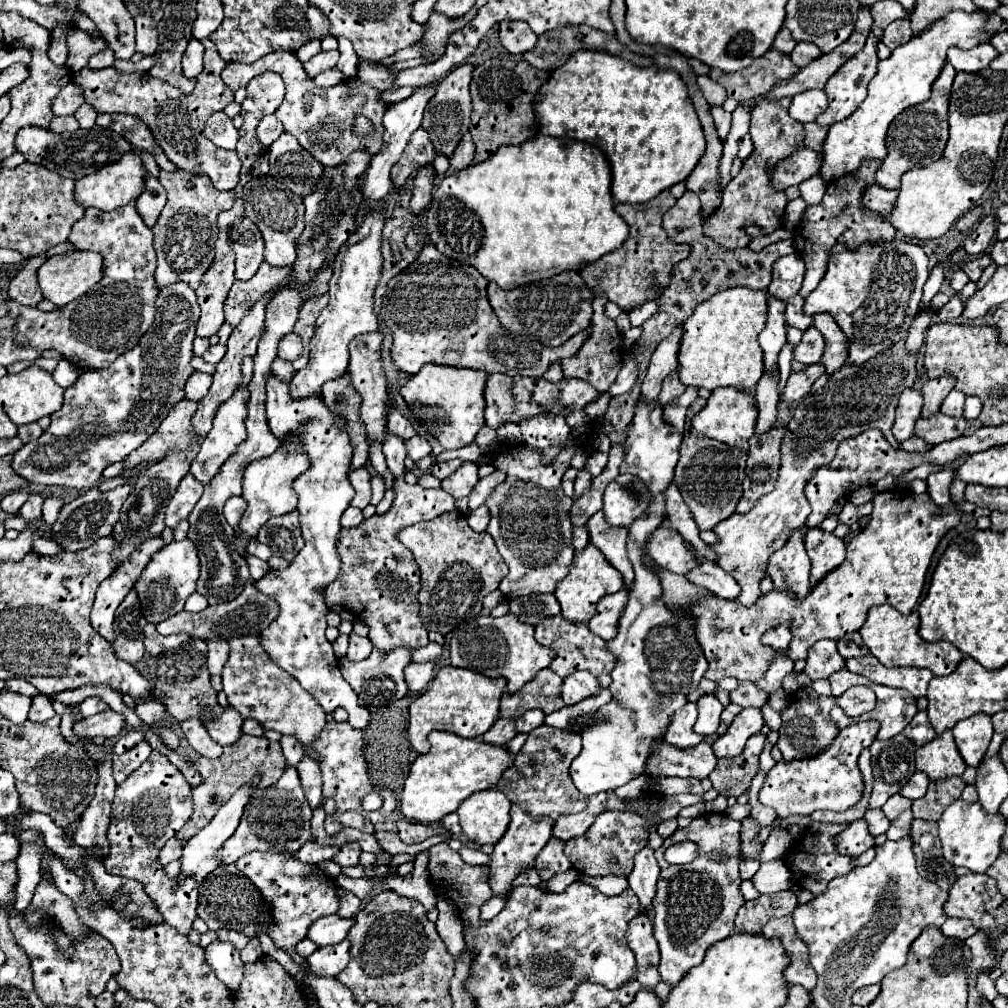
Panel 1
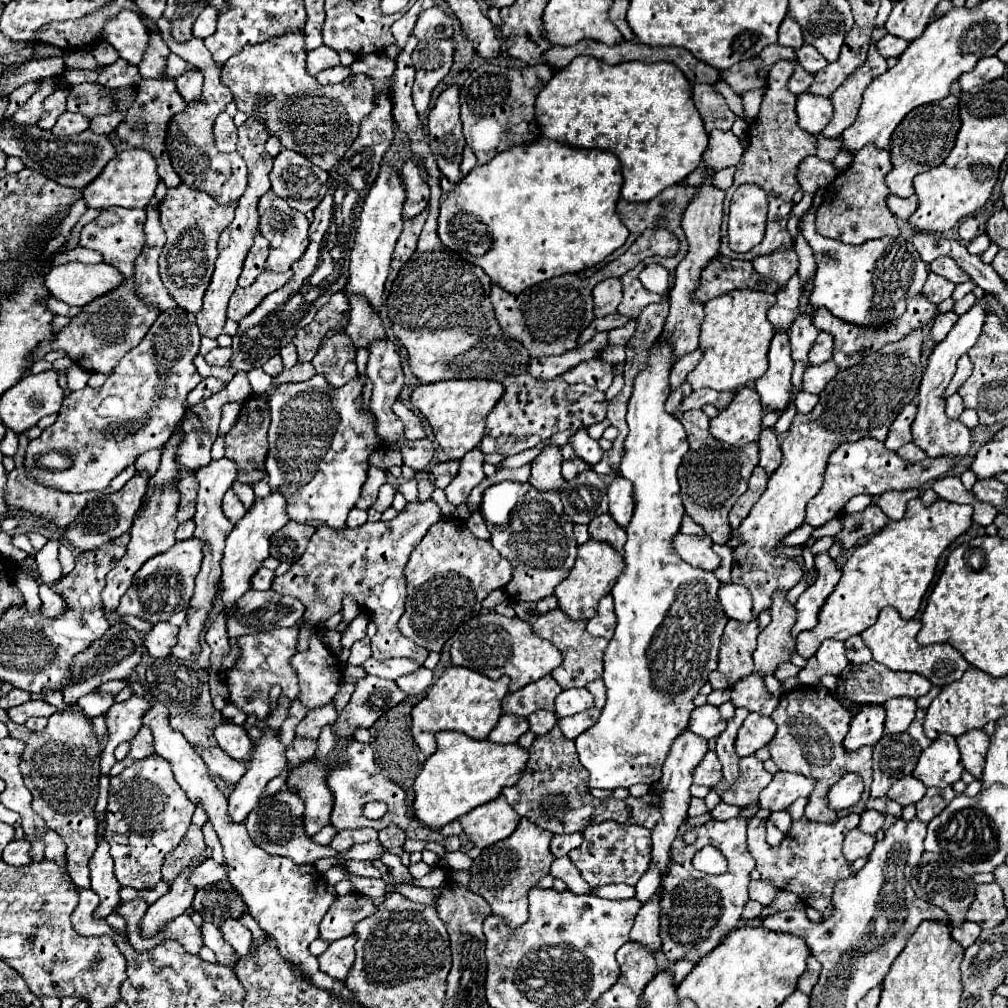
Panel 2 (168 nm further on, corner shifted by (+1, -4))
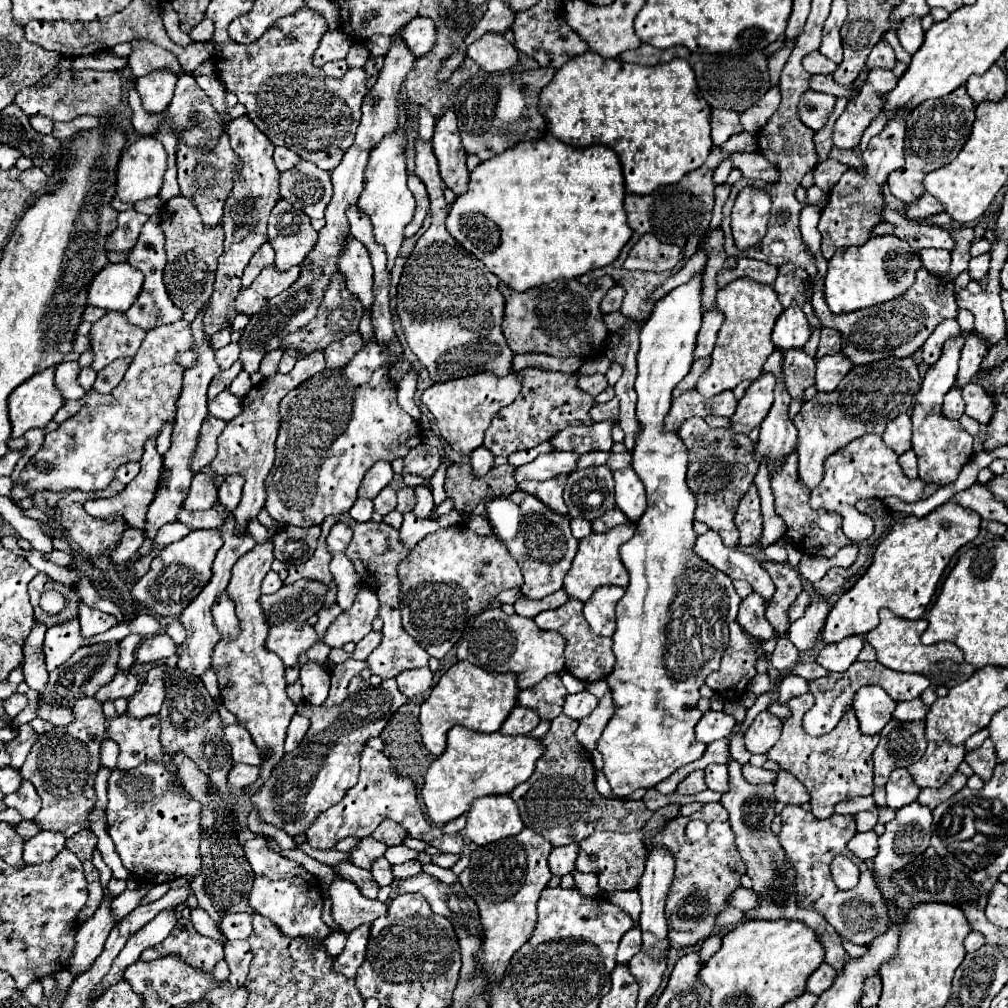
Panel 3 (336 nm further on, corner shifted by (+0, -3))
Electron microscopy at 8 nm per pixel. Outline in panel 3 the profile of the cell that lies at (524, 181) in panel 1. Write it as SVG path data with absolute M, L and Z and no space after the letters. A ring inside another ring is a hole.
M546 134L540 140L516 144L500 156L478 164L470 174L468 192L456 196L452 202L446 228L460 246L484 262L506 286L516 292L526 292L532 286L558 278L578 278L614 262L632 236L622 204L624 174L618 154L610 146L572 148Z

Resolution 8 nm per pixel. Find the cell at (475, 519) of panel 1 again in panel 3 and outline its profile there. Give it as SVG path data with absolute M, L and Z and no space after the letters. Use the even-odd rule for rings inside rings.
M472 516L472 518L466 522L466 526L468 526L470 530L474 530L478 536L488 536L488 534L492 534L492 526L490 526L490 522L488 522L484 516Z

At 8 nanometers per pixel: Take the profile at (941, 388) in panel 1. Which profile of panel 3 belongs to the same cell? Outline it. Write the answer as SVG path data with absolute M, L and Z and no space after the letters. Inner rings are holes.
M972 334L966 340L966 344L962 348L962 356L960 356L960 370L956 376L958 388L964 388L974 378L974 374L980 370L980 364L984 360L986 352L988 352L988 348L984 346L984 342L976 334Z

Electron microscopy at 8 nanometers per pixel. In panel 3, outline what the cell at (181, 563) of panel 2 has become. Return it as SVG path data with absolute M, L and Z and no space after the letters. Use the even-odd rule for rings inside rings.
M192 530L186 538L168 544L158 558L154 558L150 570L130 586L130 598L152 616L178 616L210 580L210 566L220 546L222 538L218 530Z

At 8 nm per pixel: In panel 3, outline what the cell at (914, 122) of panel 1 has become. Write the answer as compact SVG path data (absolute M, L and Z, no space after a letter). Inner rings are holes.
M960 86L958 90L954 90L954 94L948 94L946 98L922 102L922 106L916 106L906 120L906 138L904 138L906 164L888 176L890 192L904 204L914 202L918 196L922 196L924 176L936 168L950 164L956 158L956 154L970 136L972 122L974 122L974 102L968 98L964 86Z

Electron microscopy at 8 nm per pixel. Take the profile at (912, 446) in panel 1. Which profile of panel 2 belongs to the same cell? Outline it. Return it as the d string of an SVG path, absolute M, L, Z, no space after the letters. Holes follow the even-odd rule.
M907 443L905 447L901 447L899 451L897 451L897 455L901 457L901 459L905 459L905 461L909 461L909 463L917 463L917 461L923 461L927 455L925 455L925 451L921 451L917 445L913 445L913 443Z

